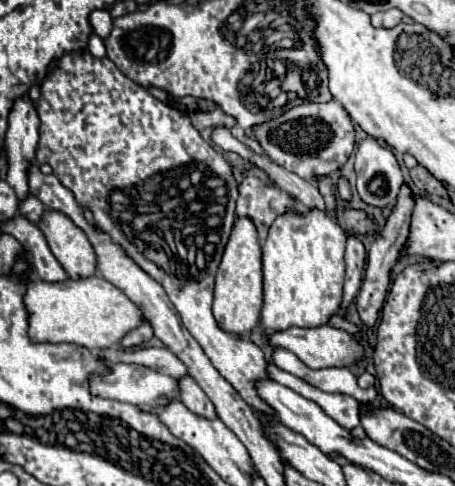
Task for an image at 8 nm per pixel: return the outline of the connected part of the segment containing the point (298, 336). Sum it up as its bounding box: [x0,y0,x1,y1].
[269,326,365,370]

